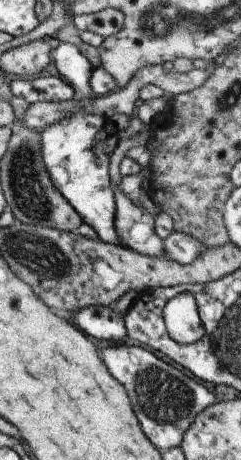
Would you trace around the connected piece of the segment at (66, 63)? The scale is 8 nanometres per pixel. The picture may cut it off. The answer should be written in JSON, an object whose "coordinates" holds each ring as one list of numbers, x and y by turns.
{"coordinates":[[55,41,51,58,54,59,54,66,58,67,61,79,75,88,77,93,74,99,96,97,89,85,94,67,80,53,77,46,71,43]]}

